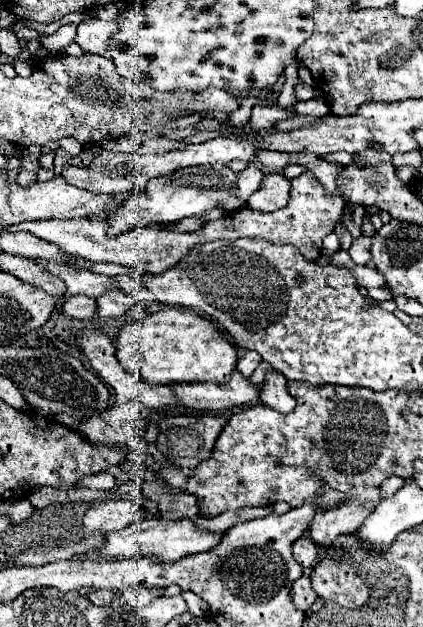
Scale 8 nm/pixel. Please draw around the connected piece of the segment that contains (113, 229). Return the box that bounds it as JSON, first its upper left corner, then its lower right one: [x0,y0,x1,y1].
[107,162,247,234]

